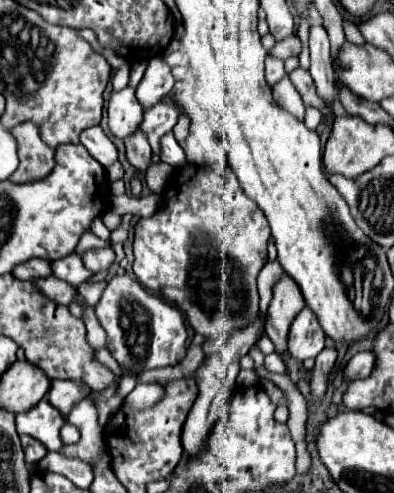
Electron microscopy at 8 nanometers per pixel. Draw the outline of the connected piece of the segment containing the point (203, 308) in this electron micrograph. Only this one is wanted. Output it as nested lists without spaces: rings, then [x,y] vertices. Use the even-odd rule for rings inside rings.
[[[185,165],[173,171],[161,195],[159,211],[139,219],[135,225],[135,263],[137,281],[173,303],[195,331],[205,339],[217,341],[231,331],[245,329],[255,323],[259,311],[257,275],[267,263],[269,223],[259,207],[243,193],[229,165],[199,167]]]

